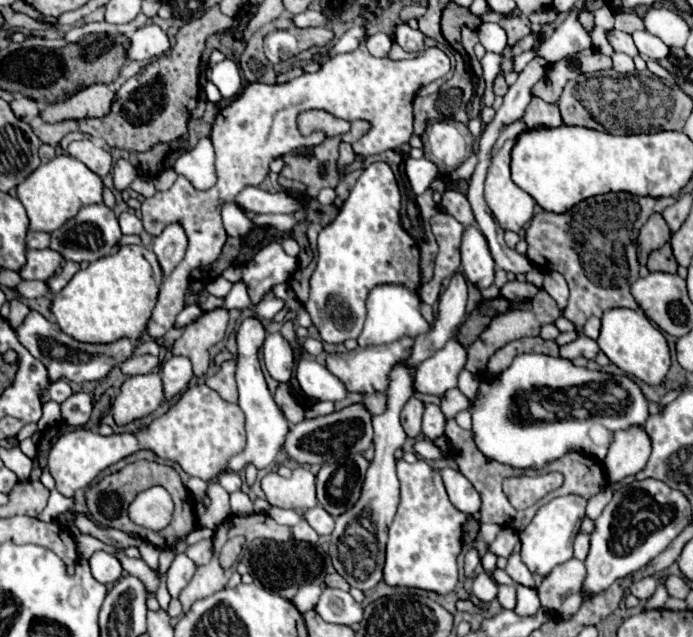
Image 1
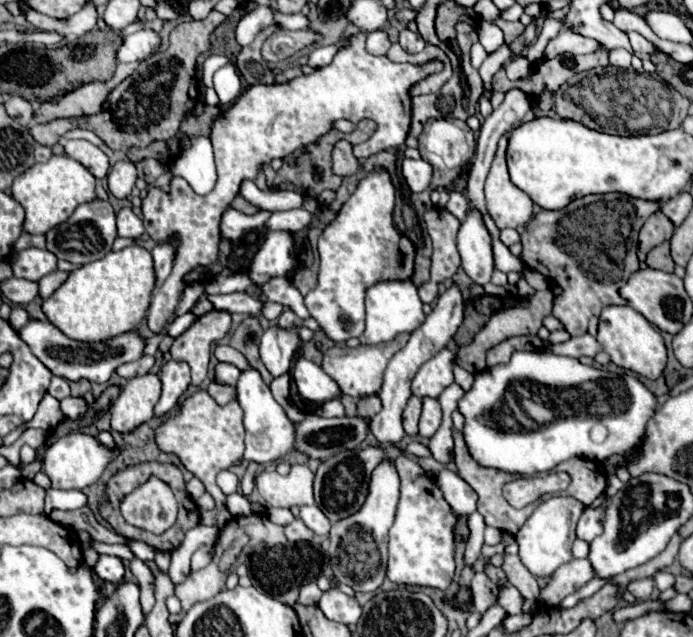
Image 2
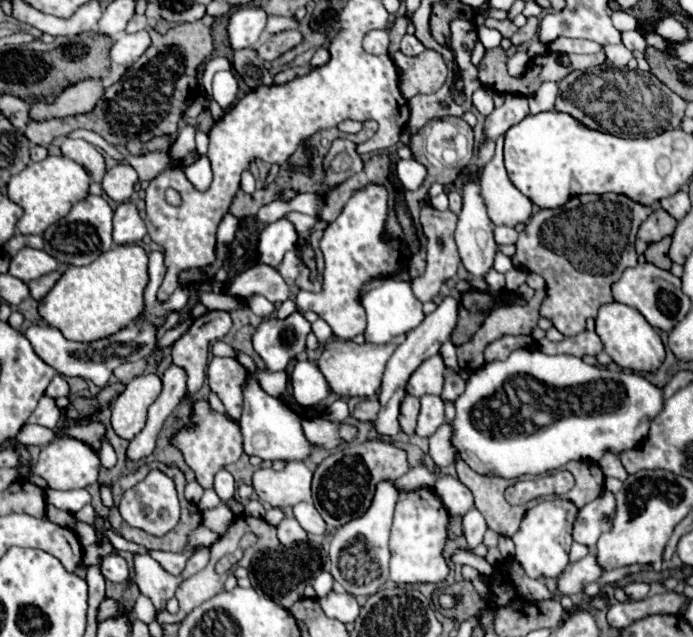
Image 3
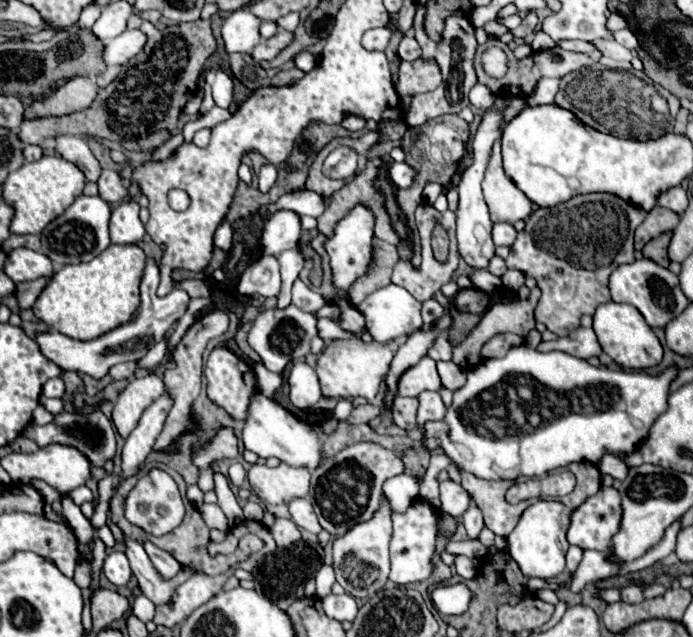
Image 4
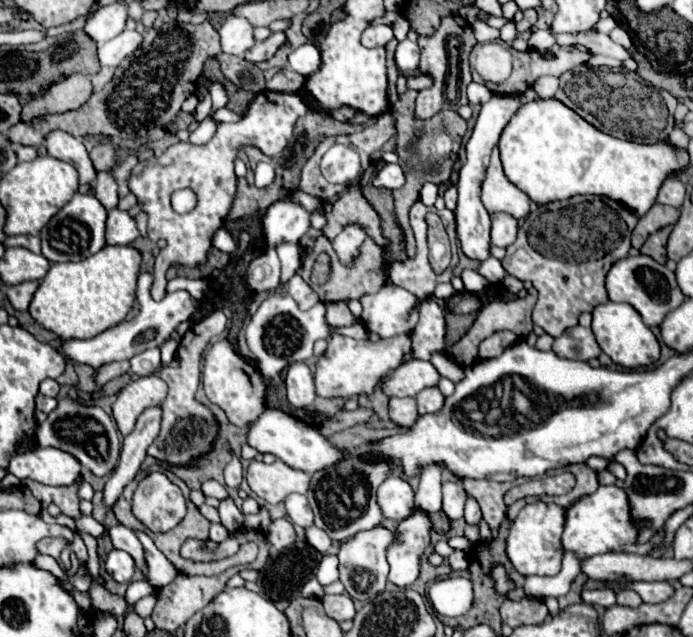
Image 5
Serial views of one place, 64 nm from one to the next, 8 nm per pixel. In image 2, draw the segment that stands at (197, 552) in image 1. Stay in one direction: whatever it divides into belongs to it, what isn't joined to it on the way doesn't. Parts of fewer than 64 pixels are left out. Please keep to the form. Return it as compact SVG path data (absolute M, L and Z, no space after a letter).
M200 546L194 554L192 554L192 568L200 570L204 566L208 566L212 560L212 546Z

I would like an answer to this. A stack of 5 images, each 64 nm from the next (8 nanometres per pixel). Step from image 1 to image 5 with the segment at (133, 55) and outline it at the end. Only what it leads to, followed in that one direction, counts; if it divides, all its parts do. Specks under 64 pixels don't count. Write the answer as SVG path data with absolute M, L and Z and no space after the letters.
M124 30L116 38L98 46L98 58L102 66L118 66L126 56L136 52L142 44L142 34L136 30Z

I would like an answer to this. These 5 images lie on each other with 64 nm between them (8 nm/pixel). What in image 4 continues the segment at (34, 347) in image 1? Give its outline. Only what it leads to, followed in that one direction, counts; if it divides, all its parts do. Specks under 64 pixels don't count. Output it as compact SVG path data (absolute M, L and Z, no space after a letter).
M148 258L148 262L146 262L146 270L144 270L144 278L142 278L142 284L140 284L140 298L142 298L142 304L140 304L140 310L138 310L138 314L130 320L130 322L126 322L126 324L122 324L122 326L118 326L118 328L114 328L114 330L110 330L108 334L102 334L102 336L98 336L98 338L94 338L94 340L88 340L88 342L82 342L82 340L74 340L74 338L68 338L68 336L64 336L64 334L60 334L60 332L56 332L56 330L48 330L48 332L38 332L36 336L34 336L34 340L36 340L36 344L40 346L40 352L48 358L48 360L52 360L58 368L62 368L62 370L72 370L72 372L82 372L82 374L88 374L88 376L92 376L94 380L100 380L100 378L104 378L108 372L110 372L110 368L112 366L116 366L116 364L120 364L120 362L128 362L128 360L140 360L140 358L144 358L146 356L146 352L156 344L156 342L160 342L166 334L168 334L168 330L172 328L172 324L186 312L186 306L188 306L188 302L190 302L190 296L184 292L184 290L174 290L174 292L170 292L168 296L164 296L164 298L158 298L156 296L156 288L158 288L158 282L160 282L160 268L158 268L158 260L154 260L154 258Z

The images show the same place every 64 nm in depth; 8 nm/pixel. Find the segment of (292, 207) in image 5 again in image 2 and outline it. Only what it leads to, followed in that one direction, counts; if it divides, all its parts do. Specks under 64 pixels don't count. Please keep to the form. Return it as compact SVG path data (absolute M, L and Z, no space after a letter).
M268 232L262 248L256 252L248 276L256 280L256 286L264 284L264 280L270 280L272 276L286 278L288 272L294 270L296 262L290 256L292 236L290 232Z

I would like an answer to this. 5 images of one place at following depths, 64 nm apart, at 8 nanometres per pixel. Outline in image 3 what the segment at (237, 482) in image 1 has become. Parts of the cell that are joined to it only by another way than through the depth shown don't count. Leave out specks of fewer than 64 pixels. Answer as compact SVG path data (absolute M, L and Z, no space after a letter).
M220 470L216 474L216 482L214 482L214 490L220 496L220 500L228 502L232 496L236 496L236 482L234 476L228 470Z

